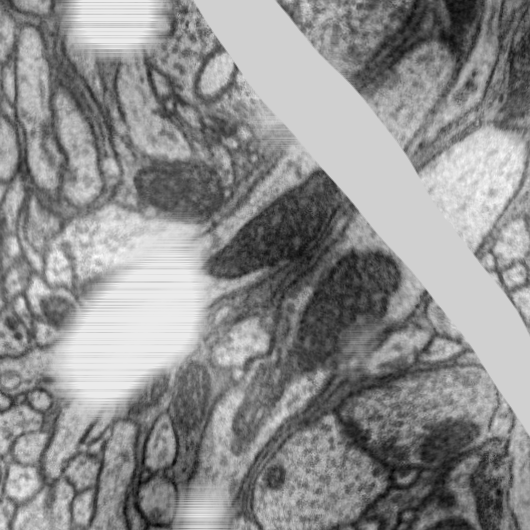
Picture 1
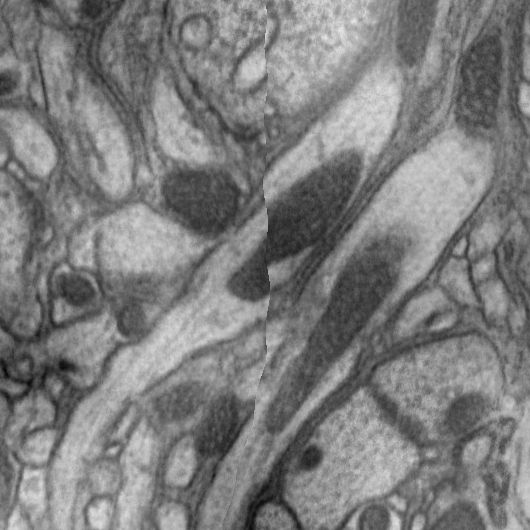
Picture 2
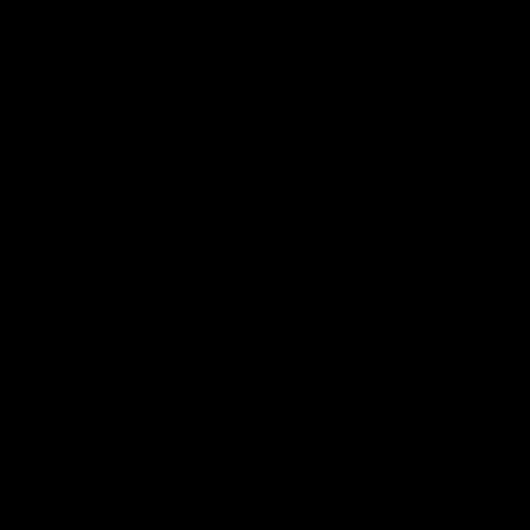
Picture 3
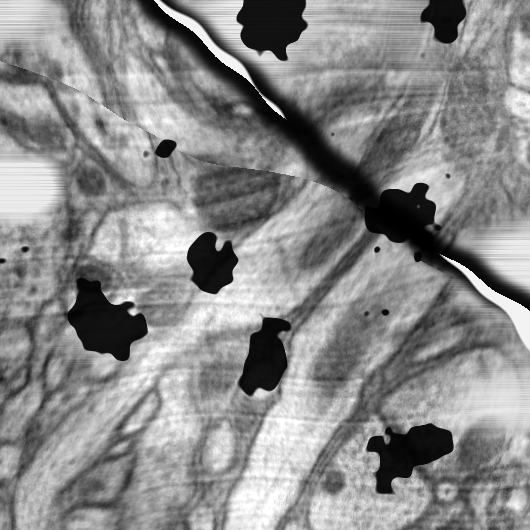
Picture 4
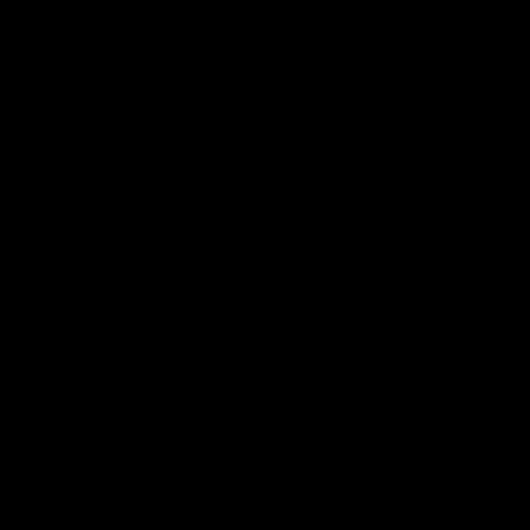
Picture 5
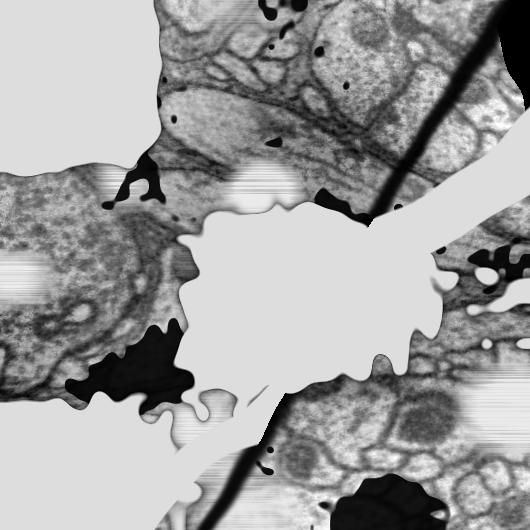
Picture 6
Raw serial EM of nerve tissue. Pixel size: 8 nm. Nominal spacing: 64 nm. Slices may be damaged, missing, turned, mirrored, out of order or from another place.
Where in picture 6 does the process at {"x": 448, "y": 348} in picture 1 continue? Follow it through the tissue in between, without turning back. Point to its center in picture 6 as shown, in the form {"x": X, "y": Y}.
{"x": 317, "y": 103}

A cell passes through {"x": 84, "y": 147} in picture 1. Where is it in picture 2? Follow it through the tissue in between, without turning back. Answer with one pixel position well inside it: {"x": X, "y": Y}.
{"x": 103, "y": 141}

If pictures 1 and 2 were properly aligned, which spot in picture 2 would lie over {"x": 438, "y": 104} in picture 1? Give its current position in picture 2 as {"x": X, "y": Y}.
{"x": 401, "y": 107}

